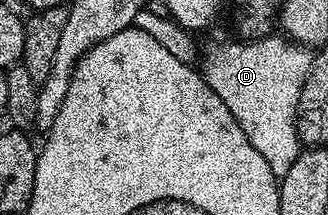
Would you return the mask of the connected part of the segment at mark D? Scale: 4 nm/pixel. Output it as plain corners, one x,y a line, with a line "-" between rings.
272,35
261,37
255,41
223,42
215,45
205,56
203,75
205,81
219,95
231,116
246,134
251,146
263,155
277,177
285,176
295,158
301,151
301,143
297,137
297,108
302,97
303,86
312,64
312,51
306,45
295,44
285,38
273,41

